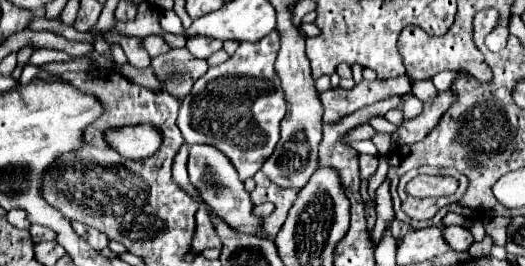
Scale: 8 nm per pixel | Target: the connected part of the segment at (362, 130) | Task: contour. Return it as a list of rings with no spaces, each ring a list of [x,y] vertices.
[[[365,124],[365,126],[357,126],[355,130],[351,130],[343,140],[349,140],[349,142],[355,142],[355,140],[371,140],[375,134],[377,134],[377,130],[373,126],[369,126],[369,124]]]

